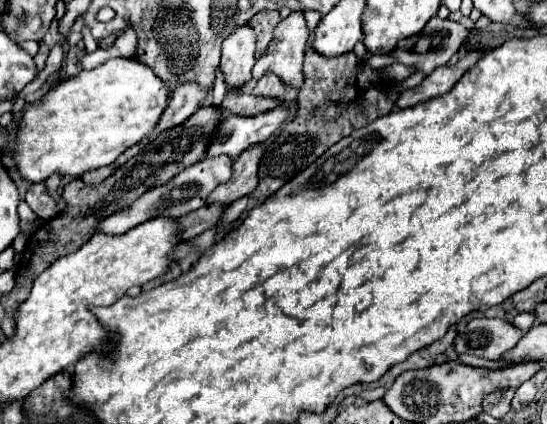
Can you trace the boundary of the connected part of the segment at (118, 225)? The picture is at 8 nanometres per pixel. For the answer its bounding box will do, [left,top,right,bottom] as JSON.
[100,155,232,233]

